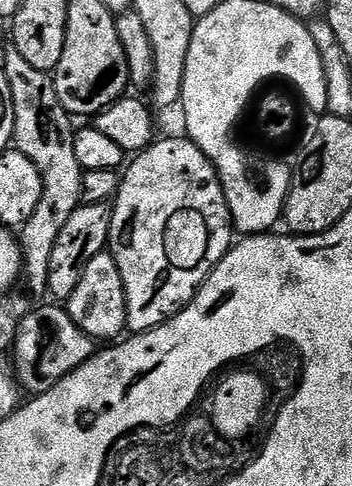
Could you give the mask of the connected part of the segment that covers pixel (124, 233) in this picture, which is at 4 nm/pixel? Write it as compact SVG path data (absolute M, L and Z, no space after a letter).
M159 138L132 160L135 161L132 164L130 161L122 173L119 193L115 195L110 209L111 229L107 248L117 262L117 270L121 270L121 282L125 286L127 332L138 334L172 320L194 300L209 273L231 251L233 225L219 173L211 165L210 158L192 140Z

